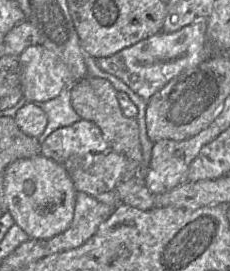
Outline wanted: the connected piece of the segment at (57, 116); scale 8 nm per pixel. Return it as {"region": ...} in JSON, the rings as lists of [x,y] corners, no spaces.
{"region":[[[65,87],[55,98],[35,104],[46,113],[48,120],[44,132],[38,137],[41,143],[43,143],[55,129],[70,126],[81,120],[81,117],[75,112],[71,105],[69,87]]]}

